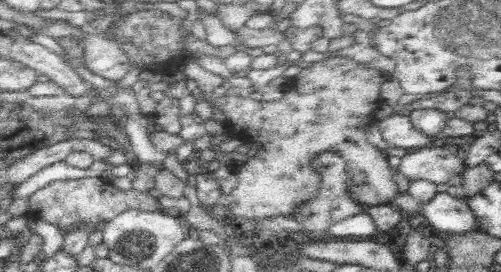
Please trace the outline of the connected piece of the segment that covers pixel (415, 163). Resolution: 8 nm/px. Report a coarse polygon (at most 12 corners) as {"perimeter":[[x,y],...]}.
{"perimeter":[[428,147],[406,154],[411,181],[447,183],[465,167],[460,155]]}

